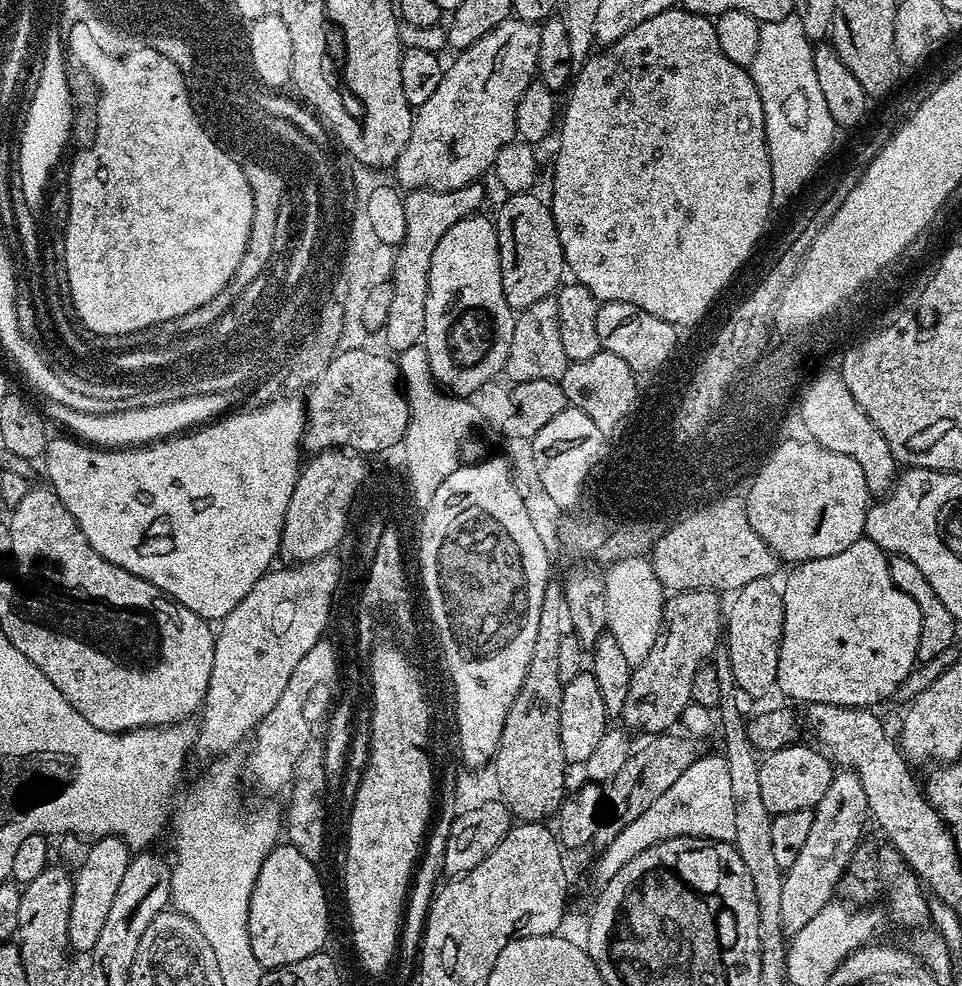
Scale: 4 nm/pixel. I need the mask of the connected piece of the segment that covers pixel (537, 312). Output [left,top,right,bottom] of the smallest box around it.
[503,295,569,385]

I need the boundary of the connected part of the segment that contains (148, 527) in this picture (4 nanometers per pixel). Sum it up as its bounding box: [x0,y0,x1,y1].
[42,400,306,622]

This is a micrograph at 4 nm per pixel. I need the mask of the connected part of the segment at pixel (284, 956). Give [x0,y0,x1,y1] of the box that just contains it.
[248,842,328,970]

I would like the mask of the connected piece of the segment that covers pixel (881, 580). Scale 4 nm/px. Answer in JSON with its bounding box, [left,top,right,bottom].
[776,538,922,708]

